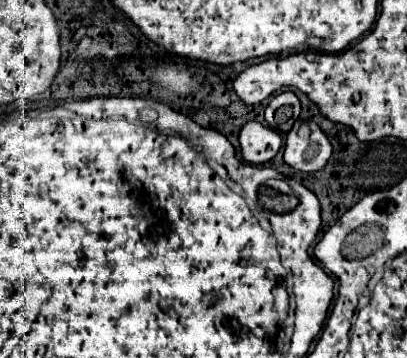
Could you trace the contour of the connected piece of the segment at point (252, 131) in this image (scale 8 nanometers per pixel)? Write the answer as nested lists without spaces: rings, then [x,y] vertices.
[[[250,121],[240,131],[240,153],[250,165],[264,165],[274,159],[282,147],[282,137],[270,127]]]

